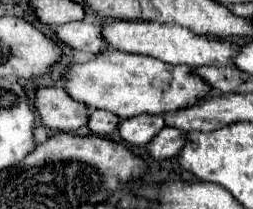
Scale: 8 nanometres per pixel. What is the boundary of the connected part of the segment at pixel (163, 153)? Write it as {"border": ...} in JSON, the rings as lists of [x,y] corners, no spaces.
{"border":[[[164,127],[148,143],[146,149],[156,159],[170,159],[170,157],[176,157],[184,145],[186,145],[186,131],[178,131],[174,127]]]}

